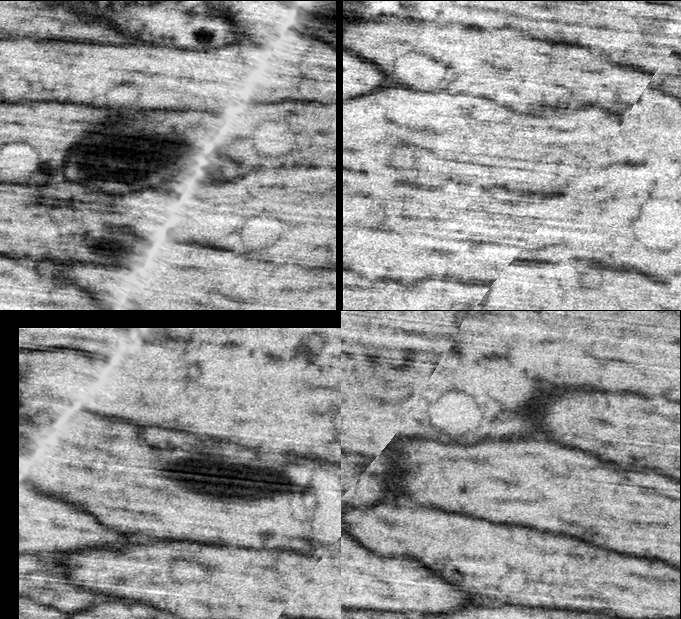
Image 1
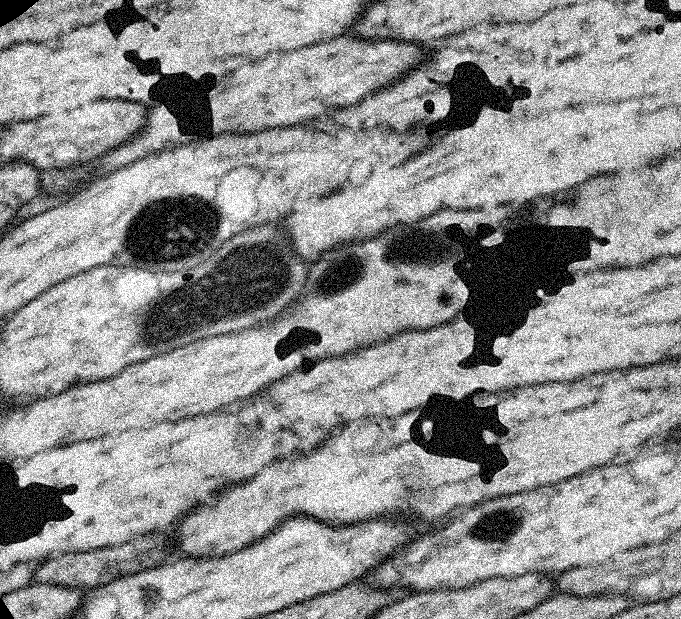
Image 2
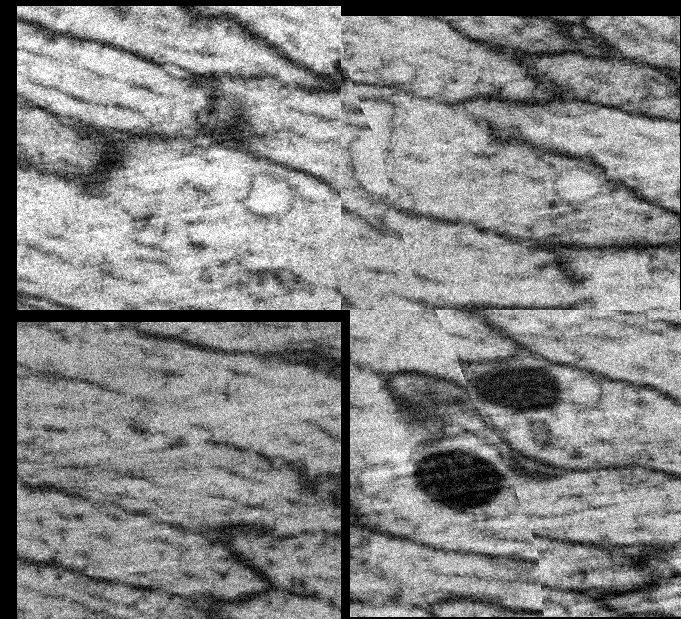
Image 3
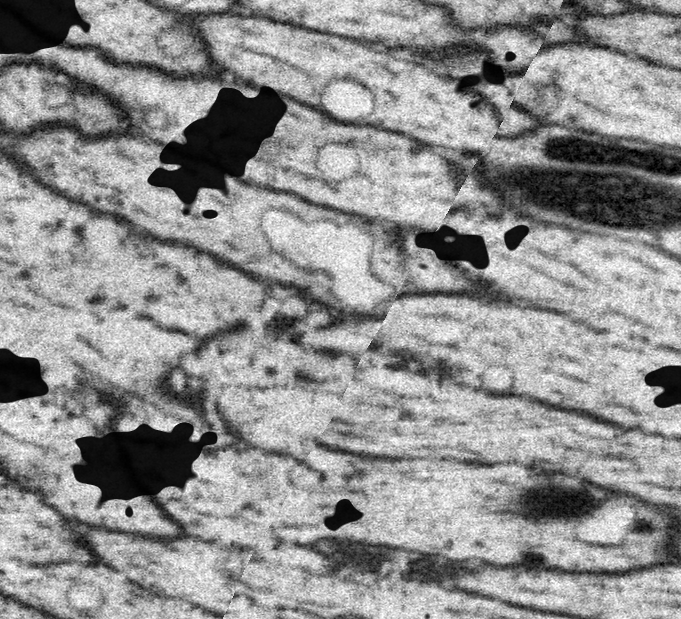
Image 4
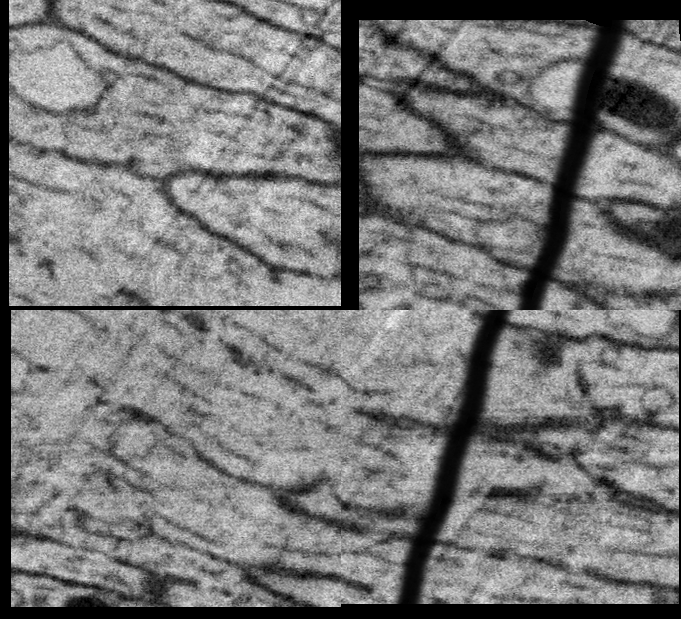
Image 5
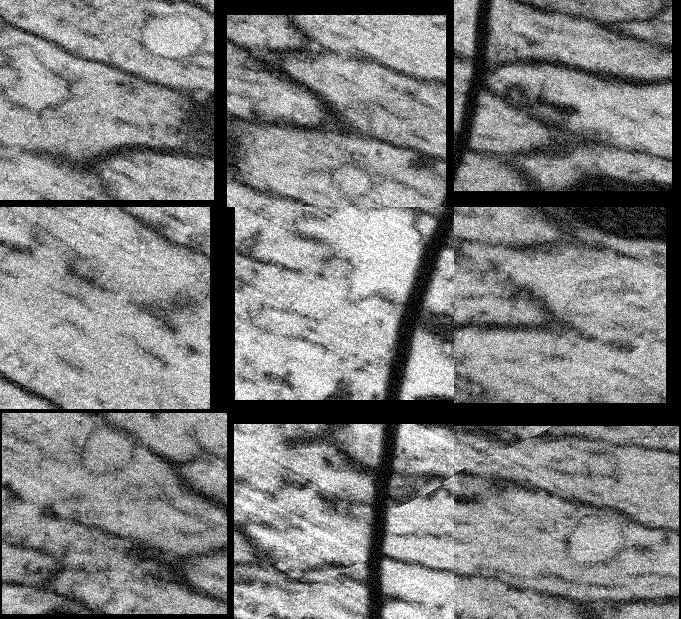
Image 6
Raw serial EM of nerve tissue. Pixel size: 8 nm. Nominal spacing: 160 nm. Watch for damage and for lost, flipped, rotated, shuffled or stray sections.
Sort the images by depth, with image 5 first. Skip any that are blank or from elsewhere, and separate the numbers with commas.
5, 6, 4, 1, 3, 2

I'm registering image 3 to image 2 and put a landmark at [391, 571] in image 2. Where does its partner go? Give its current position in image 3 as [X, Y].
[434, 64]

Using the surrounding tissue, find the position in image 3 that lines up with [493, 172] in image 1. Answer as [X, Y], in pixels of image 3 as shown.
[191, 462]

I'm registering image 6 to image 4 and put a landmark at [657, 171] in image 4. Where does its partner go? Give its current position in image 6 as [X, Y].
[622, 169]

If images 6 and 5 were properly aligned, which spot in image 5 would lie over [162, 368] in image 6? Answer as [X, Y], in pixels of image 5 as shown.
[197, 354]

